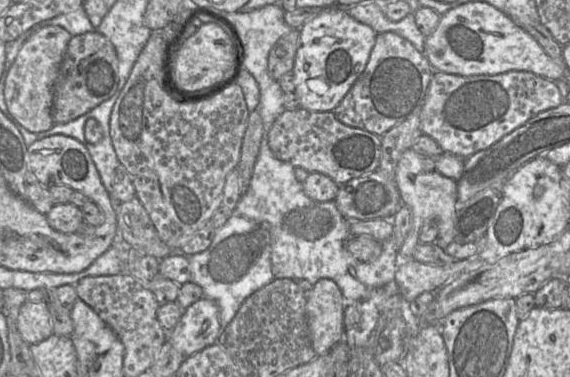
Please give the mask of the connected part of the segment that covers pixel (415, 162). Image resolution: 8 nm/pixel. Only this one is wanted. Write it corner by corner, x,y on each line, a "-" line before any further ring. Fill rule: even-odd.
409,148
401,155
395,173
395,181
403,204
412,212
411,228
404,239
399,257
401,261
413,259
413,252
420,243
419,234
423,223
434,219
438,226
438,236
435,244
445,251
454,242
455,208
457,203
457,187
463,175
466,158
444,152
437,156
423,156

